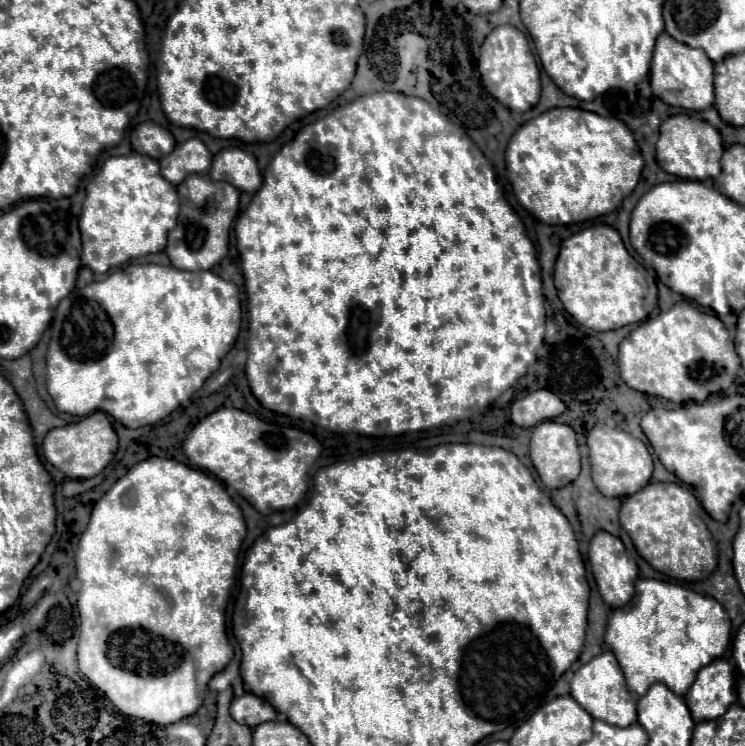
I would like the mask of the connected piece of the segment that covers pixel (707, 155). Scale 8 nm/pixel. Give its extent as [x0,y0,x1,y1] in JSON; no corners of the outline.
[656,113,722,179]

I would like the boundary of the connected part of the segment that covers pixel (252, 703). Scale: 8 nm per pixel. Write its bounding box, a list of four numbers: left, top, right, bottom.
[230,693,276,727]

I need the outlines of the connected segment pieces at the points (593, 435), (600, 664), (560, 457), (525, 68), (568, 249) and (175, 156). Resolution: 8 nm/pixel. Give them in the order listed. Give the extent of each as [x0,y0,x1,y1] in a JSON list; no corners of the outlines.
[[588,425,652,497],[570,651,636,727],[530,421,580,489],[478,25,540,111],[554,225,658,331],[160,139,212,185]]

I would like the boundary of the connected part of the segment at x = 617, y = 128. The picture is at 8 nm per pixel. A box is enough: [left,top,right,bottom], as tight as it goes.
[506,109,644,225]

